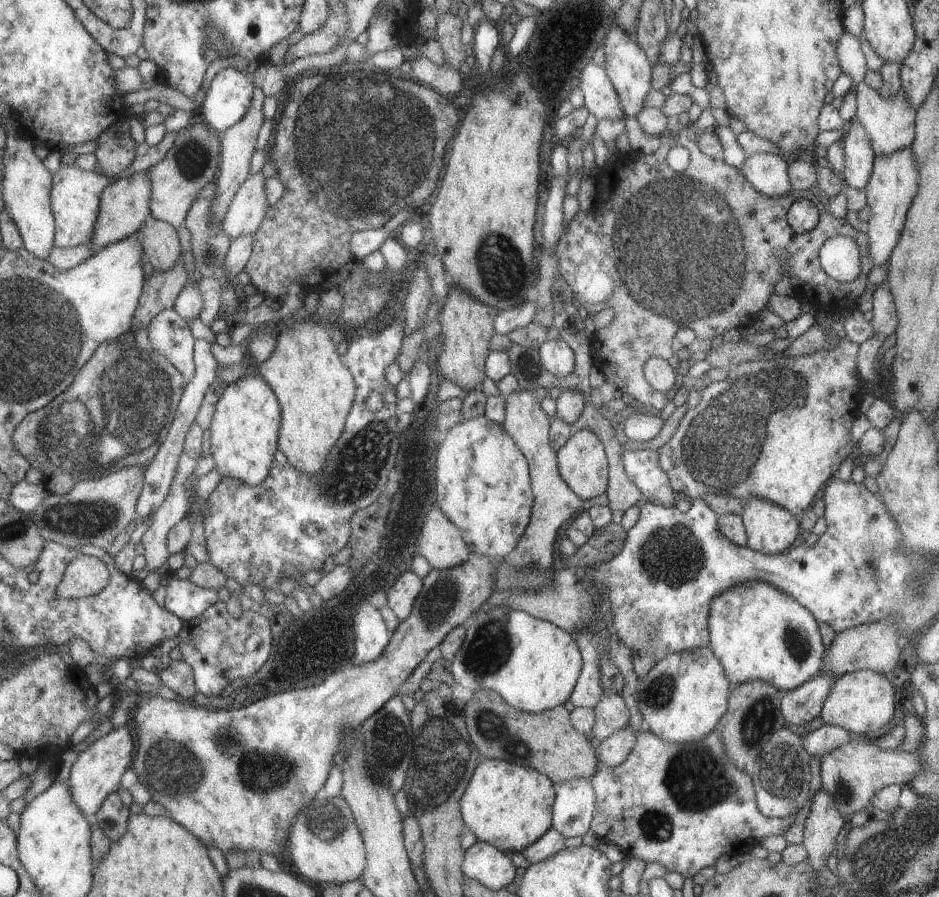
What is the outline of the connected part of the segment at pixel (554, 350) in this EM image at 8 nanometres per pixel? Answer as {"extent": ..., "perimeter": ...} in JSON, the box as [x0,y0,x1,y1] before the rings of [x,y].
{"extent":[537,338,574,377],"perimeter":[[[561,338],[541,343],[537,348],[540,365],[554,377],[566,377],[574,369],[574,352]]]}

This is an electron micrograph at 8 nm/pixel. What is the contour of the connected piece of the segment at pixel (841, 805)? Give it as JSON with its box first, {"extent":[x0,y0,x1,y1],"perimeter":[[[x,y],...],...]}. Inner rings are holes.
{"extent":[819,739,923,820],"perimeter":[[[856,739],[822,754],[819,759],[820,778],[823,788],[833,798],[836,809],[847,820],[854,812],[869,805],[873,793],[890,784],[902,784],[913,780],[923,769],[922,756],[915,751],[898,751],[897,749],[879,750],[869,742]]]}

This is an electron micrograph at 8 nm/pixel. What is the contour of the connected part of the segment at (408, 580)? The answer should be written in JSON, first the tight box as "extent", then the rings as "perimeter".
{"extent":[386,571,422,622],"perimeter":[[[404,571],[386,589],[386,605],[394,612],[399,622],[410,613],[415,596],[419,594],[422,580],[413,571]]]}

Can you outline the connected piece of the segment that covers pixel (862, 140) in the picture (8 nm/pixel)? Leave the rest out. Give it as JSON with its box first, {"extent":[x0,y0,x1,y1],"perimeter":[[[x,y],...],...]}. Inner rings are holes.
{"extent":[841,116,874,188],"perimeter":[[[854,116],[845,122],[846,133],[842,136],[844,169],[841,175],[845,187],[863,188],[874,161],[874,150],[863,125]]]}

